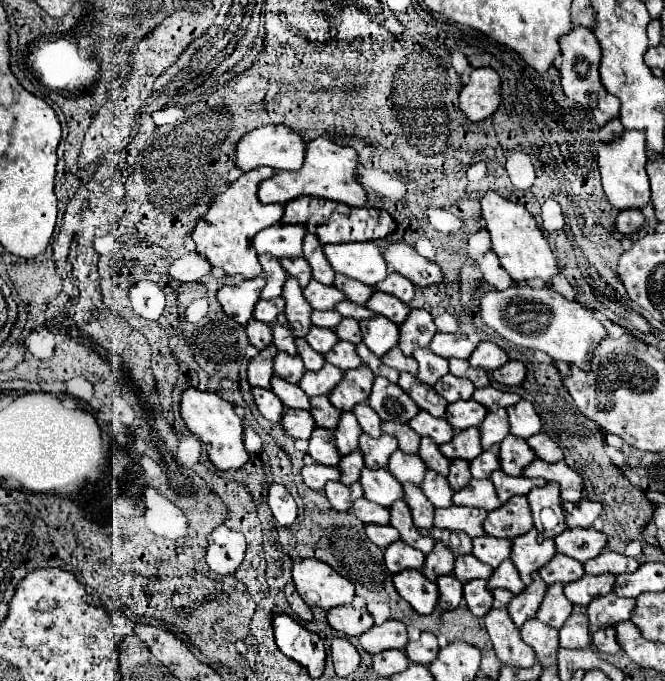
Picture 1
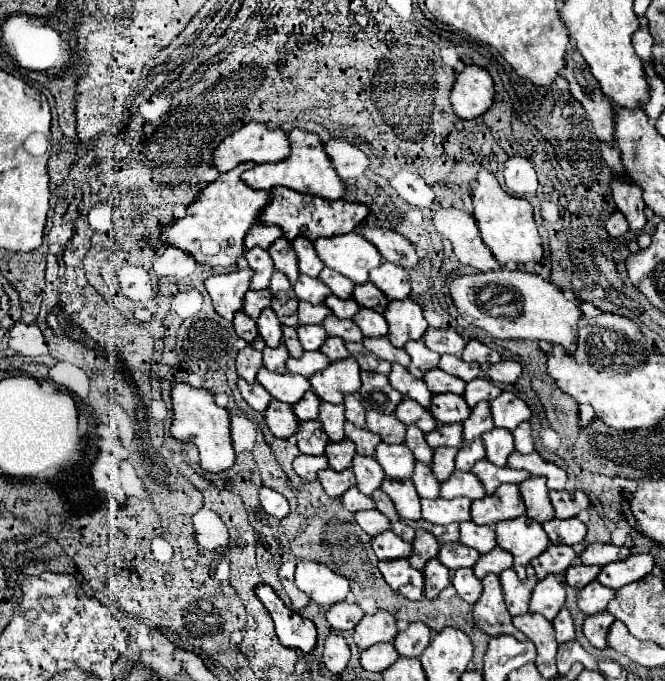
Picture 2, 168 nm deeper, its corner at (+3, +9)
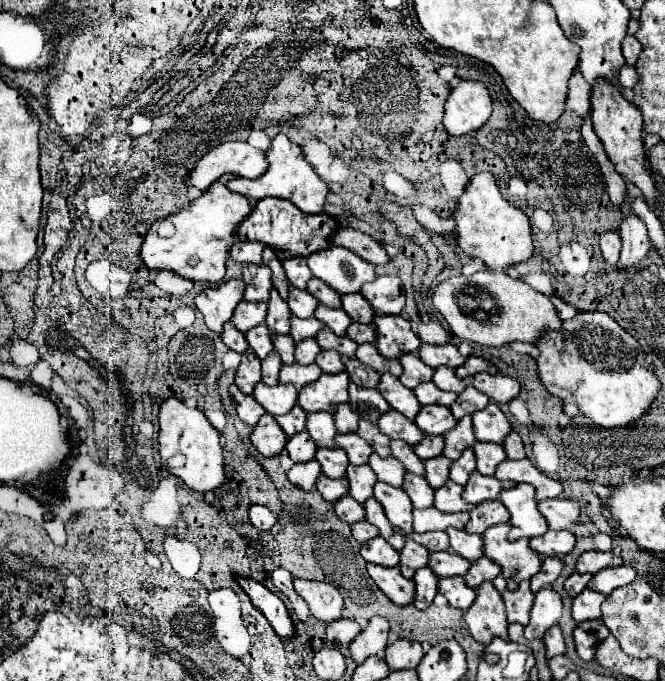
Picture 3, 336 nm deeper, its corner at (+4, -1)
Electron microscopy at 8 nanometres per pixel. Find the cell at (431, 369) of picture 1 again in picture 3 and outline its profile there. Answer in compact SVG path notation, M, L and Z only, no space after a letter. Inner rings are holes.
M402 354L398 360L400 360L402 368L404 368L404 372L402 372L402 376L400 376L400 382L402 382L406 388L414 390L418 384L432 380L434 370L432 370L430 366L426 366L416 354Z

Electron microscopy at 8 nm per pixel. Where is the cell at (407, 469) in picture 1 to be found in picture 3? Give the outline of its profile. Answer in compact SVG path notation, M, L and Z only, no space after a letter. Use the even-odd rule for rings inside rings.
M372 452L370 460L372 460L372 470L376 472L380 482L400 486L400 482L404 480L404 466L400 466L400 462L396 462L396 458L392 458L392 456L380 458L378 454Z

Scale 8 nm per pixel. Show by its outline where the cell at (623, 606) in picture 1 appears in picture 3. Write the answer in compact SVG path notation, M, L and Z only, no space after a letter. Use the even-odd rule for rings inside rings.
M590 588L582 590L574 602L572 602L572 618L576 622L586 622L586 620L596 620L600 618L600 604L604 602L604 594L592 592Z

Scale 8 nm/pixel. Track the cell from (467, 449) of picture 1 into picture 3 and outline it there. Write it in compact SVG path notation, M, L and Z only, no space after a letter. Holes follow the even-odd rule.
M424 436L416 446L414 452L420 460L428 460L434 456L440 456L444 450L444 438L442 436Z

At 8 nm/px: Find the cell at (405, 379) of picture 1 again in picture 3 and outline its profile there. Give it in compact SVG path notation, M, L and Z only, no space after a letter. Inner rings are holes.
M382 374L380 382L376 386L376 390L382 394L382 398L390 404L392 410L404 414L408 420L414 420L418 410L420 410L420 402L416 402L416 396L412 390L408 390L404 384L400 384L400 380L392 374Z

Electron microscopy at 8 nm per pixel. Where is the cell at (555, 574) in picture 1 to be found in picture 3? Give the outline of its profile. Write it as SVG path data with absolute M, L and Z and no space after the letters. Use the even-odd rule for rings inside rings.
M544 558L544 562L540 566L540 572L530 580L532 592L538 592L540 588L550 586L560 576L562 568L564 568L564 562L560 558Z

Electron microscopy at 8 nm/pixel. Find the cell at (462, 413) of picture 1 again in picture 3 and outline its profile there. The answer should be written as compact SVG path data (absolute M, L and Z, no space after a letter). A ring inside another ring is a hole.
M436 404L422 406L414 422L424 434L446 434L448 430L452 430L452 426L456 426L452 412L446 406L436 406Z

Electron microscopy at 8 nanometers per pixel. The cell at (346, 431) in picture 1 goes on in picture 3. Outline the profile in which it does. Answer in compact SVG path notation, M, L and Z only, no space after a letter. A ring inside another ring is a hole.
M310 412L306 418L306 432L320 448L334 448L336 426L334 418L328 412Z

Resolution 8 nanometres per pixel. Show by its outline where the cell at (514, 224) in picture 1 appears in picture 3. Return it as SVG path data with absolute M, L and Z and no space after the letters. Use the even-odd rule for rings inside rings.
M480 172L470 178L464 194L452 210L452 218L456 222L454 236L458 248L470 258L480 258L490 270L506 270L508 266L524 262L532 256L534 246L528 216L502 198L490 172Z

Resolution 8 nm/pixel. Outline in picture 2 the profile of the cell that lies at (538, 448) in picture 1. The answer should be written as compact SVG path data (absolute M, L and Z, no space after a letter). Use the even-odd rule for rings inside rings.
M519 424L515 430L513 430L513 436L515 436L515 450L521 452L521 454L531 454L535 452L535 440L533 440L533 430L531 430L531 424Z

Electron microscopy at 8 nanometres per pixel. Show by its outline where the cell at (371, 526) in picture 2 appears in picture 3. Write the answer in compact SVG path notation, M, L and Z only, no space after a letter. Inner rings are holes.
M360 520L360 522L352 524L352 536L362 544L362 542L368 542L368 540L376 538L376 536L378 536L378 530L376 530L376 526L372 526L370 522Z

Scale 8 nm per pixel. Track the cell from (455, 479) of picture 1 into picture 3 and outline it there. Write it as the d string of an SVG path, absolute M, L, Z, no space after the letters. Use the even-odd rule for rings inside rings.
M436 456L436 458L428 458L424 460L424 468L426 468L426 480L432 488L442 486L448 480L448 466L452 462L444 456Z

